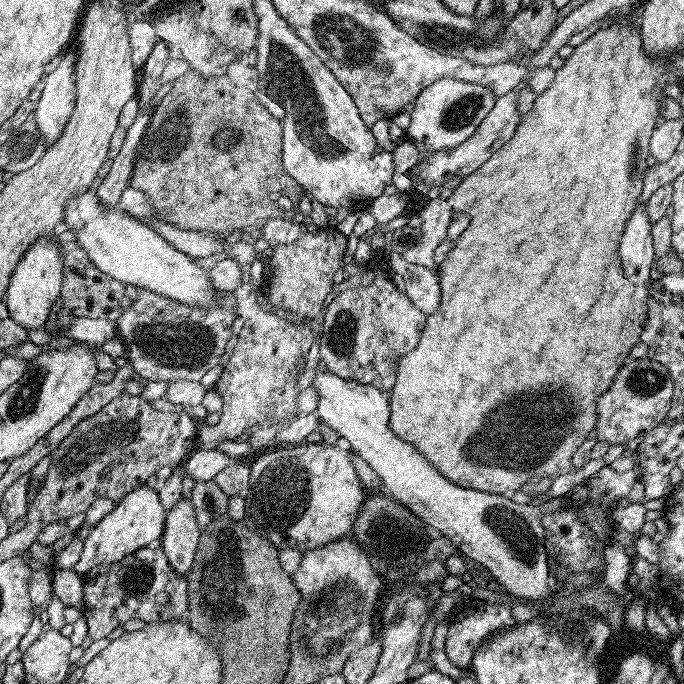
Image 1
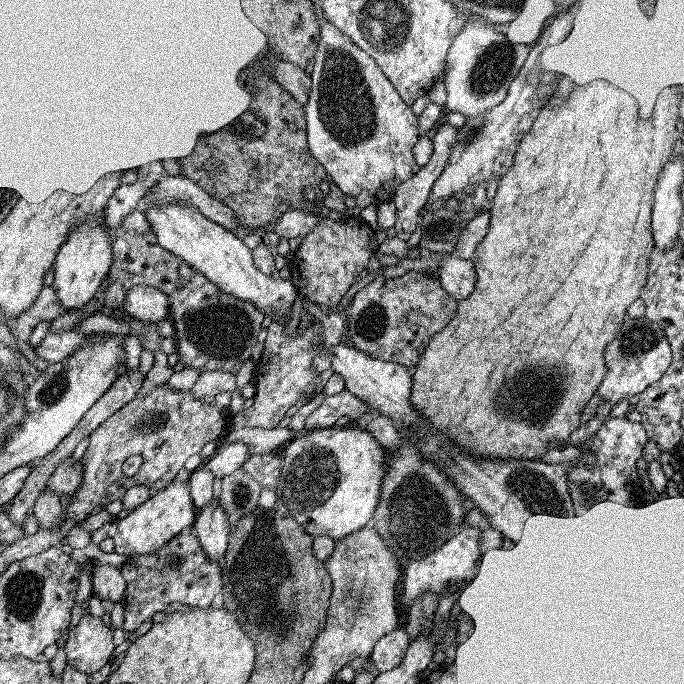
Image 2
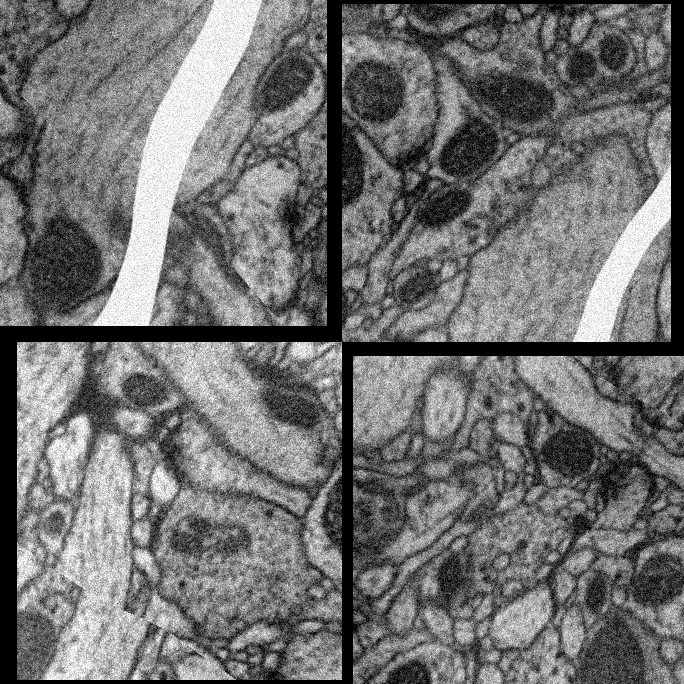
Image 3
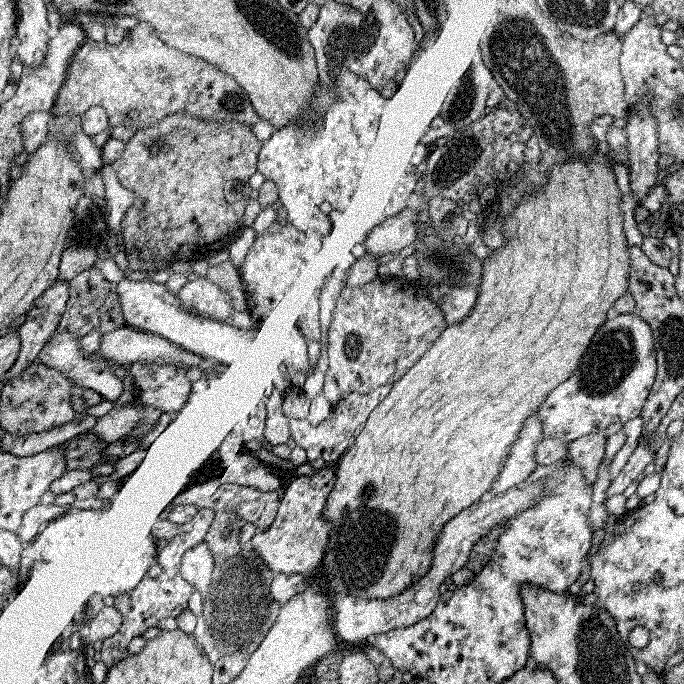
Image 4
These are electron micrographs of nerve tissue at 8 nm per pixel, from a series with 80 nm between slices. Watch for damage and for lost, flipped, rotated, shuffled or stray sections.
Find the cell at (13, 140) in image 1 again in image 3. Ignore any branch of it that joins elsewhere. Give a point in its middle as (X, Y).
(55, 521)

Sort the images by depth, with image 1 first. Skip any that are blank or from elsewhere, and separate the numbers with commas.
1, 2, 3, 4

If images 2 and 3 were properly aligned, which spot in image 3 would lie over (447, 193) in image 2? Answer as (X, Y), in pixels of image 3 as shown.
(420, 254)

